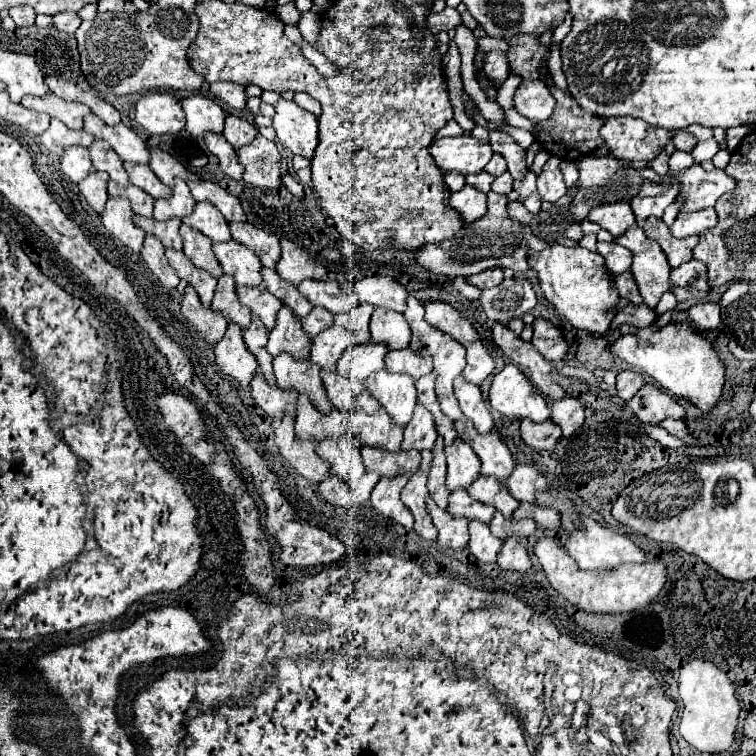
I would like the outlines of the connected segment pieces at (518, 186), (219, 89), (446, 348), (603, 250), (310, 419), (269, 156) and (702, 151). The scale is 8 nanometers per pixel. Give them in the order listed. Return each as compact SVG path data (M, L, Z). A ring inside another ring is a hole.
M527 172L527 174L525 174L525 178L515 180L513 190L517 190L521 198L527 198L529 194L533 194L533 192L537 190L537 188L535 188L535 180L537 180L537 176L535 176L533 172Z
M215 82L211 84L211 94L229 110L242 110L247 102L245 86L237 86L235 82Z
M409 296L407 300L407 310L405 310L405 320L409 322L411 330L413 330L413 336L411 336L411 342L409 342L409 348L419 354L419 356L431 356L433 358L433 364L435 364L435 372L437 372L437 396L439 396L439 402L441 402L441 410L445 412L445 416L449 416L451 420L457 420L463 416L463 412L459 410L459 404L457 404L457 398L453 394L453 378L457 374L463 372L465 368L465 348L449 334L429 326L425 320L423 320L423 304L415 298L415 296Z
M599 242L597 244L597 252L605 258L605 266L609 268L609 272L613 276L625 272L631 268L633 262L633 252L619 246L617 242Z
M299 394L297 398L297 422L295 434L299 438L315 438L321 442L323 438L339 438L349 430L351 410L331 410L331 414L317 414L317 408Z
M259 134L249 146L237 150L237 156L245 168L243 172L245 182L259 188L281 186L281 156L275 142Z
M711 138L699 142L691 154L694 158L694 163L701 164L703 161L711 160L719 150L718 142L716 142L714 138Z

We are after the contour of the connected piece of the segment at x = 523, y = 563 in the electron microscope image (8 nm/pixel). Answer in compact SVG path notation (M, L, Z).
M509 538L503 542L503 548L497 554L497 564L503 570L519 570L525 572L531 568L531 560L527 554L527 540L525 538Z

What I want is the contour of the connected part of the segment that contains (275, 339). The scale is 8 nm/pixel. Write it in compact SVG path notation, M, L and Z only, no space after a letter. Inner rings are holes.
M283 304L283 308L277 312L275 328L269 332L269 344L267 352L271 356L277 356L279 352L287 352L295 358L309 358L311 350L311 338L303 330L301 322L293 318L293 310Z

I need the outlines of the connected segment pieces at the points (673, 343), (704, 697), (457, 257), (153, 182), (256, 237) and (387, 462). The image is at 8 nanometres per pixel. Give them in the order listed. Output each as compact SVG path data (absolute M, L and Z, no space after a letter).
M669 322L665 326L649 326L643 330L631 330L611 344L611 352L651 376L667 392L689 400L703 414L711 412L721 398L725 384L725 364L715 352L709 338L703 338L699 330L687 322Z
M689 660L679 670L679 696L685 704L681 718L681 736L701 752L725 752L735 742L735 728L739 718L739 702L735 698L735 684L715 664L707 660Z
M489 192L487 194L487 214L479 220L463 226L455 238L443 240L437 246L435 244L423 246L421 250L415 252L415 258L427 270L437 272L437 274L447 274L451 278L457 278L457 276L467 278L467 276L485 272L489 268L501 268L501 270L511 268L515 272L529 270L529 264L527 264L529 250L545 250L553 244L537 238L533 234L533 230L529 230L529 226L521 226L519 222L513 222L507 214L507 204L509 204L507 196Z
M125 162L123 164L129 178L131 178L131 184L139 186L141 190L145 190L147 194L151 194L155 200L157 198L167 198L171 194L171 188L165 186L155 174L153 170L147 166L147 164L131 164L131 162Z
M231 222L229 228L231 228L231 234L237 242L241 242L257 252L257 256L261 258L265 268L271 268L271 270L275 268L279 254L281 254L279 238L275 234L265 232L249 222Z
M373 446L361 448L365 468L383 476L397 476L401 472L415 472L419 466L419 450L377 450Z

